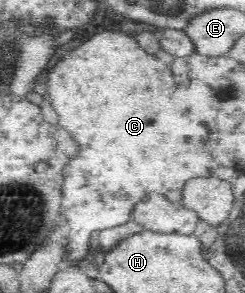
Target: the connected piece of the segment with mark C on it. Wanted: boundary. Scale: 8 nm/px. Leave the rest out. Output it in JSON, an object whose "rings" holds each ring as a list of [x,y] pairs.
{"rings":[[[114,29],[114,31],[98,31],[94,33],[92,37],[88,37],[86,41],[82,41],[78,47],[66,51],[60,61],[56,61],[50,69],[48,69],[48,95],[50,95],[50,101],[52,101],[52,107],[54,111],[58,113],[58,119],[60,123],[76,137],[76,141],[82,145],[82,153],[80,157],[76,157],[76,161],[72,163],[72,167],[66,167],[66,177],[64,177],[64,185],[62,185],[62,191],[64,191],[64,215],[66,215],[68,242],[66,243],[66,260],[80,261],[86,256],[86,249],[88,248],[88,239],[92,231],[102,231],[104,229],[116,227],[126,223],[128,219],[128,211],[130,207],[140,199],[140,195],[144,195],[144,191],[160,191],[162,195],[170,195],[170,197],[178,197],[180,189],[182,189],[182,183],[184,179],[188,177],[194,177],[198,171],[204,169],[204,165],[208,165],[210,161],[210,155],[208,155],[208,147],[206,147],[206,141],[208,141],[208,131],[206,131],[206,125],[200,121],[200,119],[186,119],[186,115],[182,111],[178,111],[176,103],[168,103],[168,95],[172,91],[172,71],[170,67],[156,59],[152,53],[144,51],[134,37],[126,35],[124,31],[120,29]]]}

